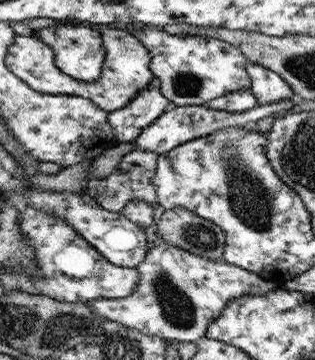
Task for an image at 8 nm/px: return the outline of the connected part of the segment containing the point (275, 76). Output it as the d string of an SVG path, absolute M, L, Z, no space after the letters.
M252 61L248 62L247 70L252 78L251 93L261 105L293 98L295 91L280 74Z

